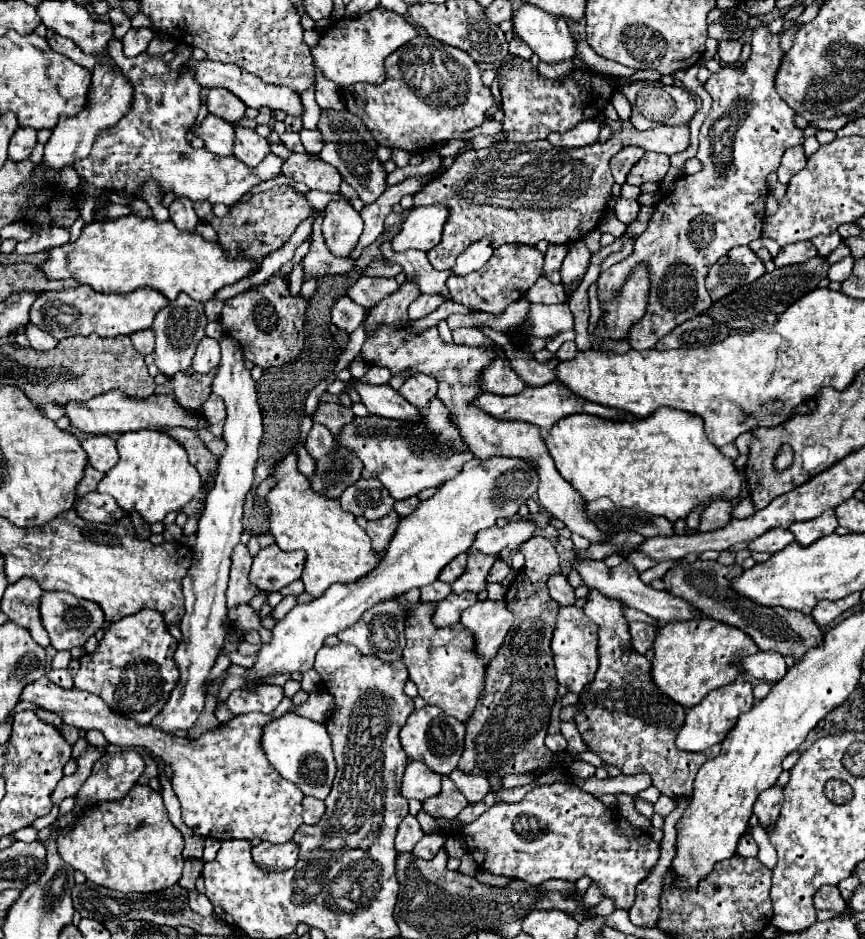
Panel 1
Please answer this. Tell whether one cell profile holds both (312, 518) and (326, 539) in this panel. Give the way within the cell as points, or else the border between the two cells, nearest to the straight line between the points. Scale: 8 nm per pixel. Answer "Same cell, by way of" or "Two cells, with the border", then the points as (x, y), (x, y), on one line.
Same cell, by way of (320, 528)

